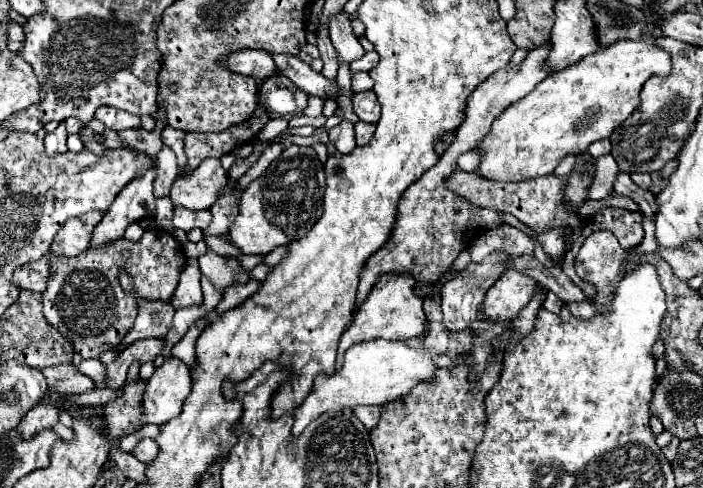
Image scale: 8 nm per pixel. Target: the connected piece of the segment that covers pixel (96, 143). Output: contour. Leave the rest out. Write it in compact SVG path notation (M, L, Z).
M82 129L80 131L80 137L82 137L82 143L84 143L84 147L86 149L90 149L92 153L98 153L98 155L102 155L106 149L102 147L102 137L100 135L96 135L96 133L92 133L90 129Z

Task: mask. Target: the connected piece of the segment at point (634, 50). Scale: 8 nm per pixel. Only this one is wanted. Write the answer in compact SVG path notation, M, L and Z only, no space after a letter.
M618 41L610 47L602 47L594 55L576 61L574 65L546 77L532 93L512 103L492 123L488 135L478 145L482 157L478 175L488 181L528 181L542 175L552 175L556 165L566 155L578 155L588 149L590 143L610 137L610 133L632 115L640 105L640 89L652 75L670 73L670 55L658 49L650 41Z

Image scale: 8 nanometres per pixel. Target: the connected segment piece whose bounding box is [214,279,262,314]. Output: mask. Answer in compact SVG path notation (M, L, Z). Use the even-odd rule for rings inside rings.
M250 279L246 284L232 284L227 287L223 293L221 302L215 307L218 313L223 314L226 311L237 307L240 303L244 302L252 293L255 293L261 281Z

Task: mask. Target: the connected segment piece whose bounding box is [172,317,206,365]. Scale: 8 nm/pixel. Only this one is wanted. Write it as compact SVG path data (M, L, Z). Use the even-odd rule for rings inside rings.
M204 317L196 319L194 325L184 335L184 339L172 347L172 355L178 357L178 359L182 359L186 365L194 365L194 343L196 343L196 339L202 333L204 327L206 327L206 319Z

